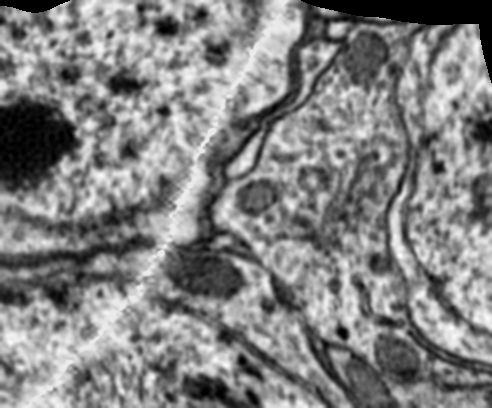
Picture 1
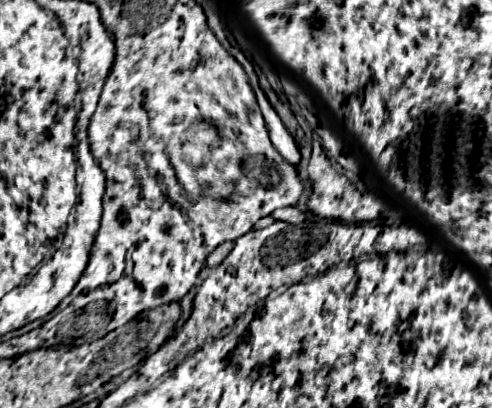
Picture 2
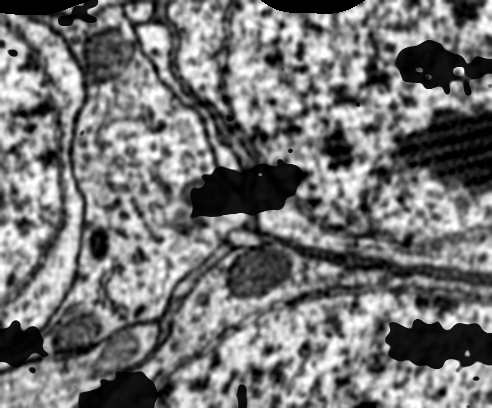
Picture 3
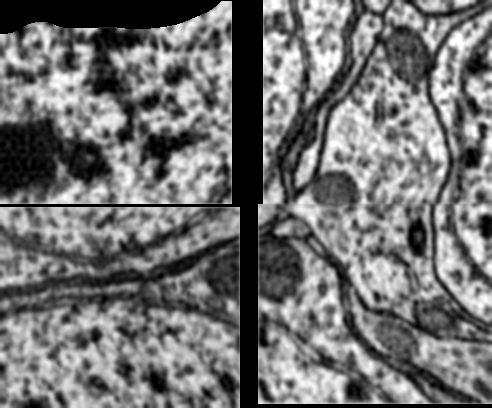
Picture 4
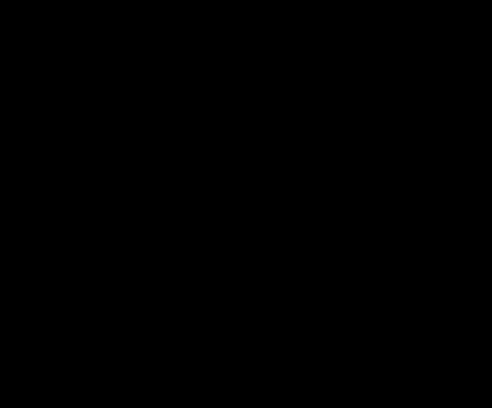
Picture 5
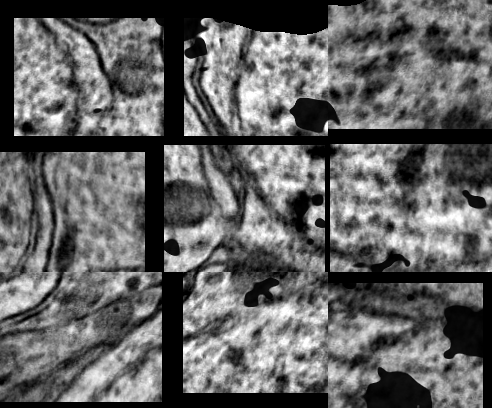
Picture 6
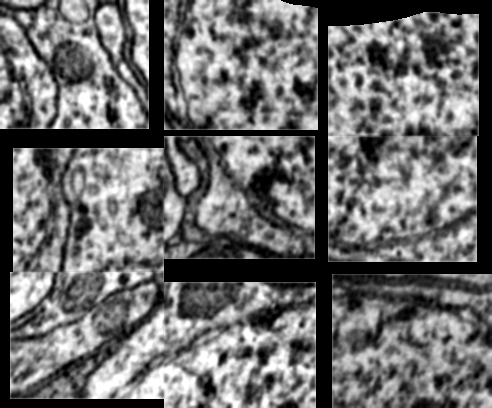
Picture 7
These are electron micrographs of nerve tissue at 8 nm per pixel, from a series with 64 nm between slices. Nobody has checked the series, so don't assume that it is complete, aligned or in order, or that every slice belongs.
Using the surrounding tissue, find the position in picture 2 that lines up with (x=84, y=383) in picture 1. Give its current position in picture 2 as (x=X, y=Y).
(x=405, y=353)

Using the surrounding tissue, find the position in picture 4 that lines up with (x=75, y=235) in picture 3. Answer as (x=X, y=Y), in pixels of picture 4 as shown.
(x=436, y=230)

